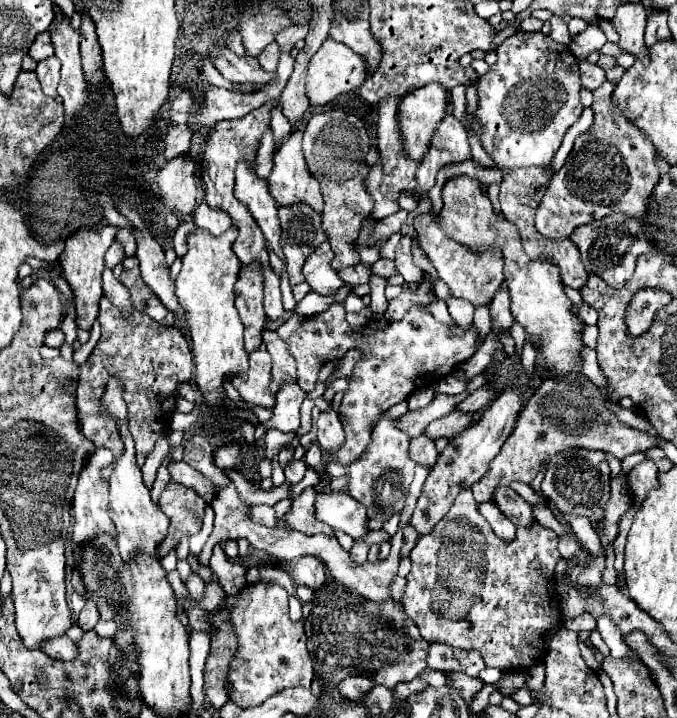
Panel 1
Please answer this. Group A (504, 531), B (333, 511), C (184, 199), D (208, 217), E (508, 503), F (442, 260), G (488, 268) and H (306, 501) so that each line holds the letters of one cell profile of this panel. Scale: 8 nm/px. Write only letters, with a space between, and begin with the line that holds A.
A
B
C
D
E
F G
H

